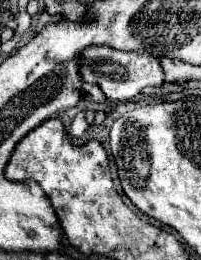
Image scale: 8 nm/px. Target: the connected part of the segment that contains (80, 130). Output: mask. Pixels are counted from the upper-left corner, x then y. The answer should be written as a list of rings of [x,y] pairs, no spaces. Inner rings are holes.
[[[81,111],[81,113],[77,113],[75,119],[73,119],[73,123],[71,123],[71,127],[69,127],[69,135],[71,135],[71,137],[81,137],[87,127],[89,127],[89,125],[87,125],[87,121],[85,121],[85,113]]]

